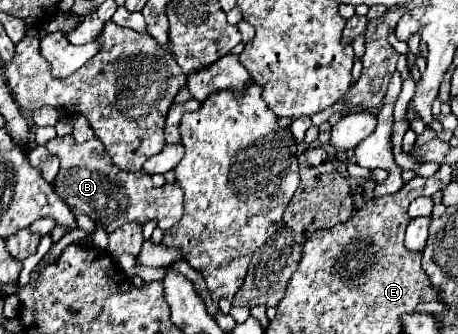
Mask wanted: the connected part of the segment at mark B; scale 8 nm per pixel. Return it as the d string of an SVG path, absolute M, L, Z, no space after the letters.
M70 135L56 137L46 143L46 149L60 157L60 173L56 177L56 193L70 207L80 209L90 215L90 219L100 225L106 233L116 231L124 223L146 223L148 219L156 219L160 229L174 227L184 215L184 193L176 183L166 183L162 187L152 187L150 175L138 171L128 173L116 169L112 159L108 157L102 141L90 139L86 143L76 143Z

